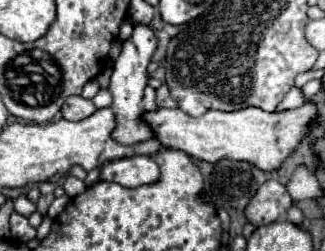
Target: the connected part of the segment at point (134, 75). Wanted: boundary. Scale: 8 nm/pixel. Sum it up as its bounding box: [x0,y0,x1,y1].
[110,26,156,144]

